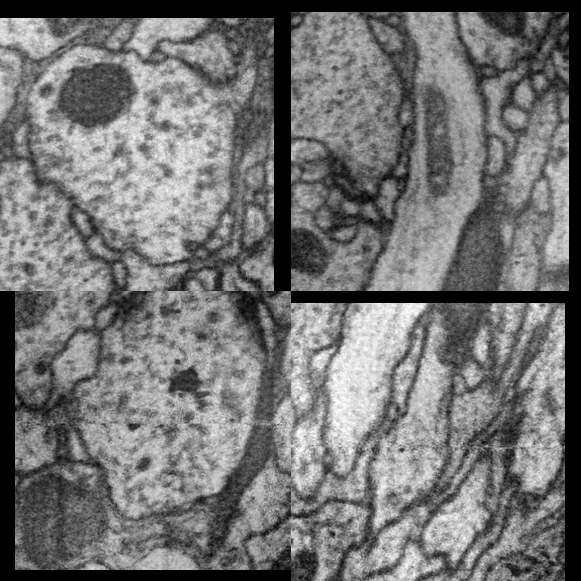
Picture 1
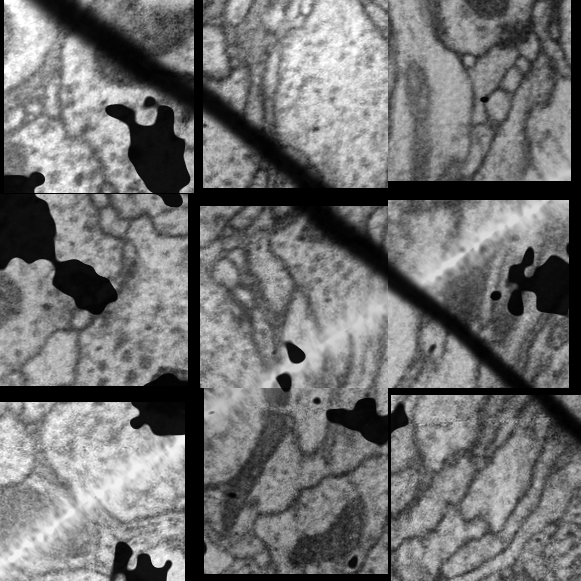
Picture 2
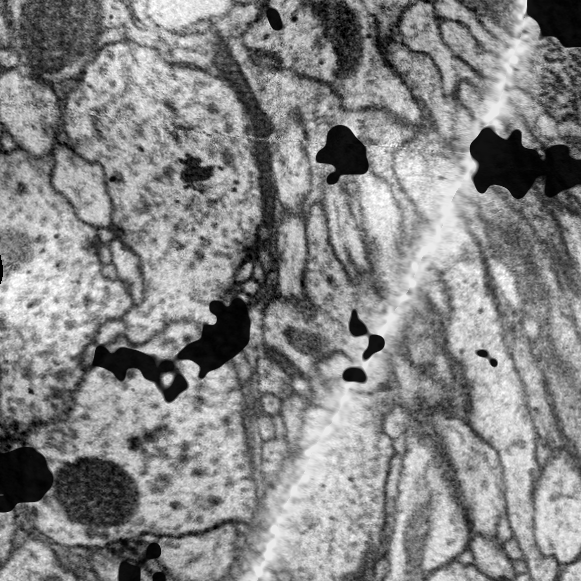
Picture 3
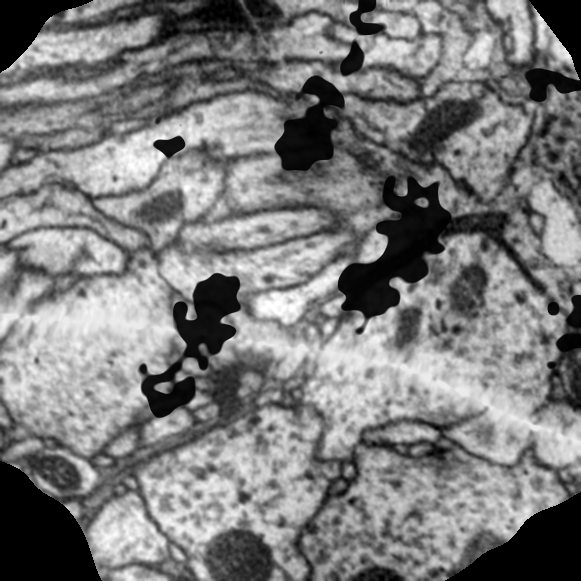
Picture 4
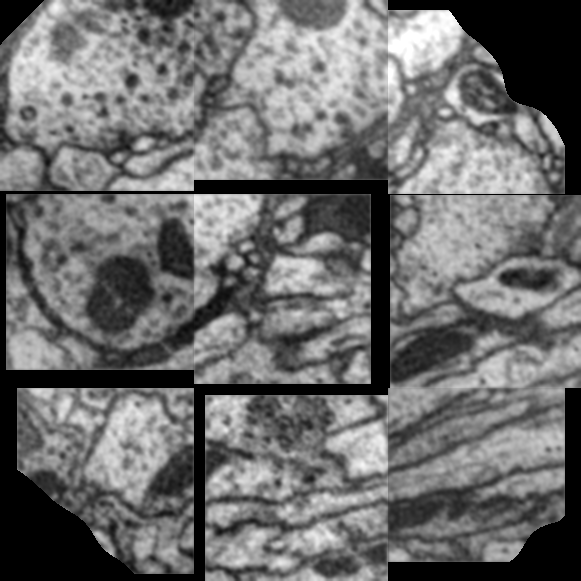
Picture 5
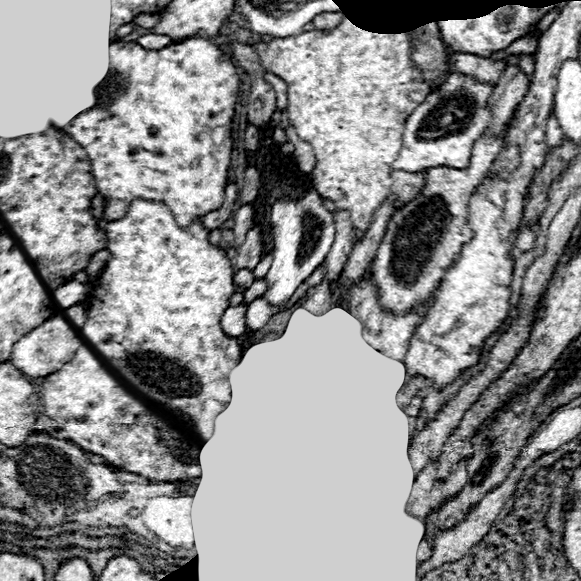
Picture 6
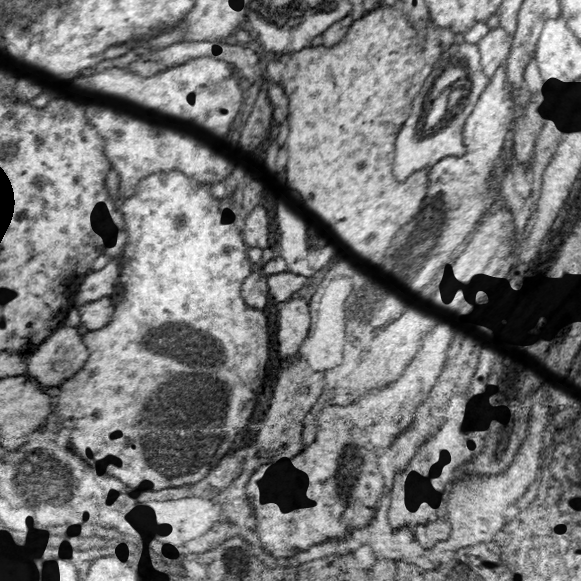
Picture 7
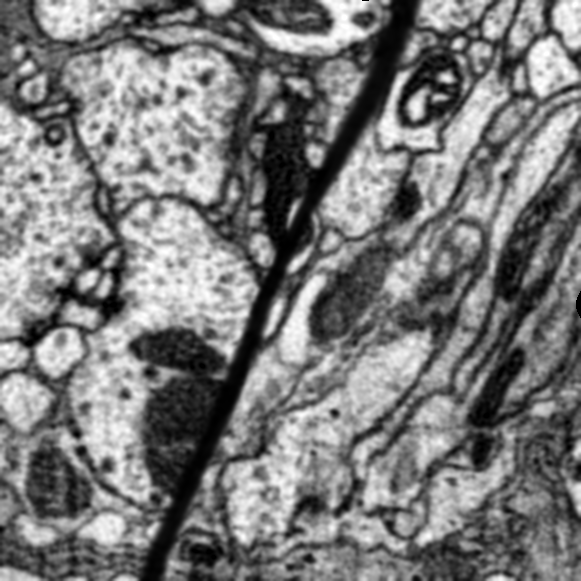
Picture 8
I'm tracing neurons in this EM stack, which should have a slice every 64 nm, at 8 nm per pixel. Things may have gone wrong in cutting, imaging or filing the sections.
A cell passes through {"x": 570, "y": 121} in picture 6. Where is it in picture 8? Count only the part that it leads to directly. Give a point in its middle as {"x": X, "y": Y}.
{"x": 551, "y": 71}

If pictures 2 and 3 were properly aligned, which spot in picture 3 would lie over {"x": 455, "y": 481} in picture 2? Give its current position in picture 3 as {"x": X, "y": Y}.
{"x": 449, "y": 101}

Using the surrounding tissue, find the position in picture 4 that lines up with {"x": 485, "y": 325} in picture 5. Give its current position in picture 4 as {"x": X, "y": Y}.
{"x": 100, "y": 222}

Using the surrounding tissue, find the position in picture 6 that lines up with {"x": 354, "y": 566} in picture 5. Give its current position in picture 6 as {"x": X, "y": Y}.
{"x": 506, "y": 456}

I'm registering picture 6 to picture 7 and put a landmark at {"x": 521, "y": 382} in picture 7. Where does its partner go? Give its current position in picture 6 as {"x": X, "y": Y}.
{"x": 500, "y": 432}

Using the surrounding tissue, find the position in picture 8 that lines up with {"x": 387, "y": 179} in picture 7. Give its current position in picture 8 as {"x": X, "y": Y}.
{"x": 370, "y": 156}

